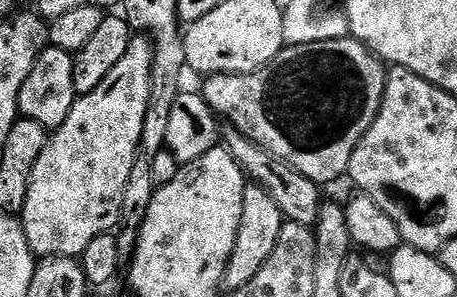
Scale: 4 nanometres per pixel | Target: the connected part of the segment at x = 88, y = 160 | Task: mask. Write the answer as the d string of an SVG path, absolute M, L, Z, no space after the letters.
M145 35L131 36L124 59L112 67L112 72L100 82L96 91L88 91L88 95L78 97L68 119L53 130L40 159L36 159L36 167L32 167L28 199L24 199L20 214L28 247L35 258L81 258L84 247L88 247L96 235L117 229L120 203L124 203L124 187L128 187L128 175L132 175L132 163L144 131L144 111L148 111L153 62L154 47L150 38Z

